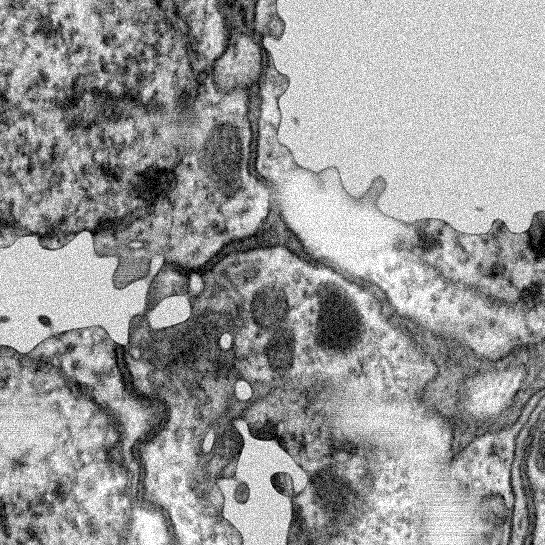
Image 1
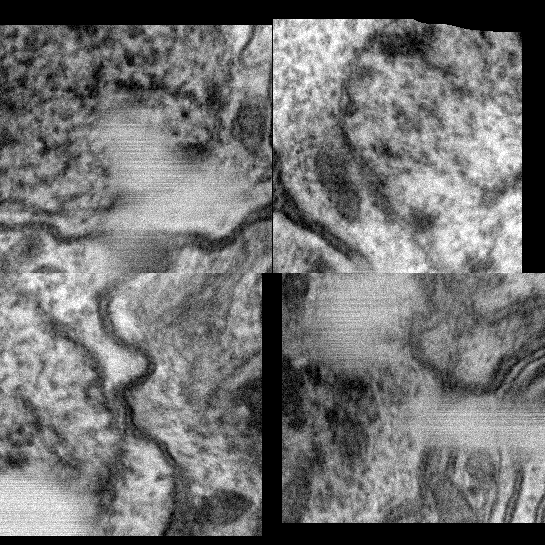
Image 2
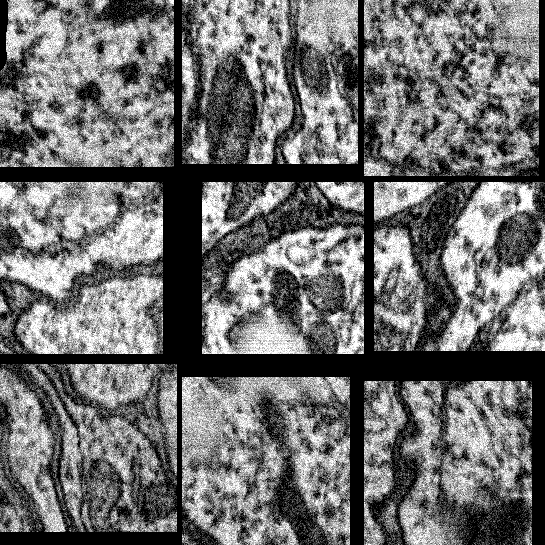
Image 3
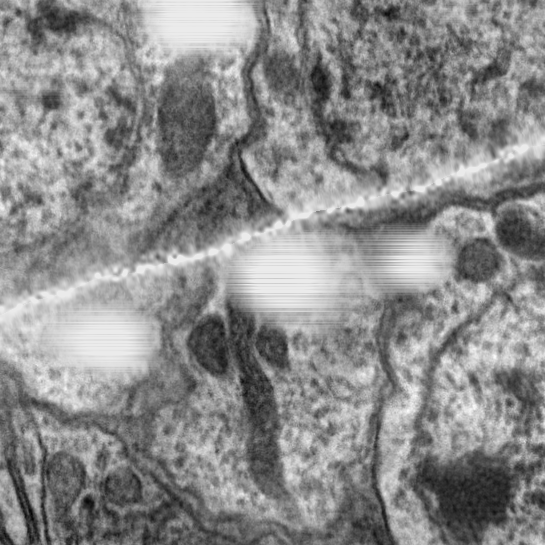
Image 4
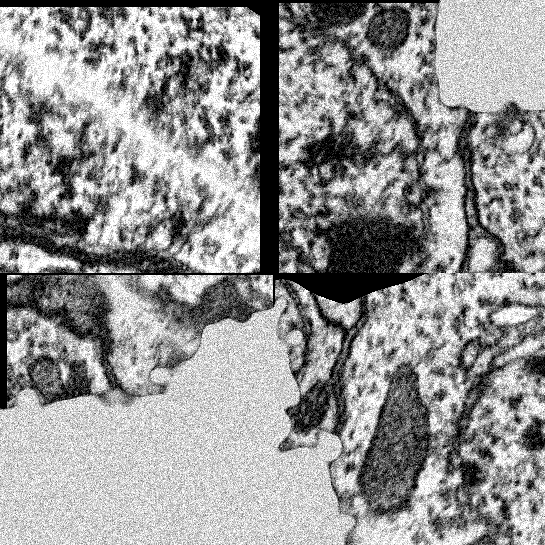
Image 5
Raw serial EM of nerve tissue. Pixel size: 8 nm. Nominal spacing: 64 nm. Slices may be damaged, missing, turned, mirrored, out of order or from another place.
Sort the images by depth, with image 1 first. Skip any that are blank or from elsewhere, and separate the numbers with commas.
1, 2, 3, 4, 5

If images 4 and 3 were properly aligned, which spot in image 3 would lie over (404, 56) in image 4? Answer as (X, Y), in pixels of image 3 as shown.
(426, 47)

